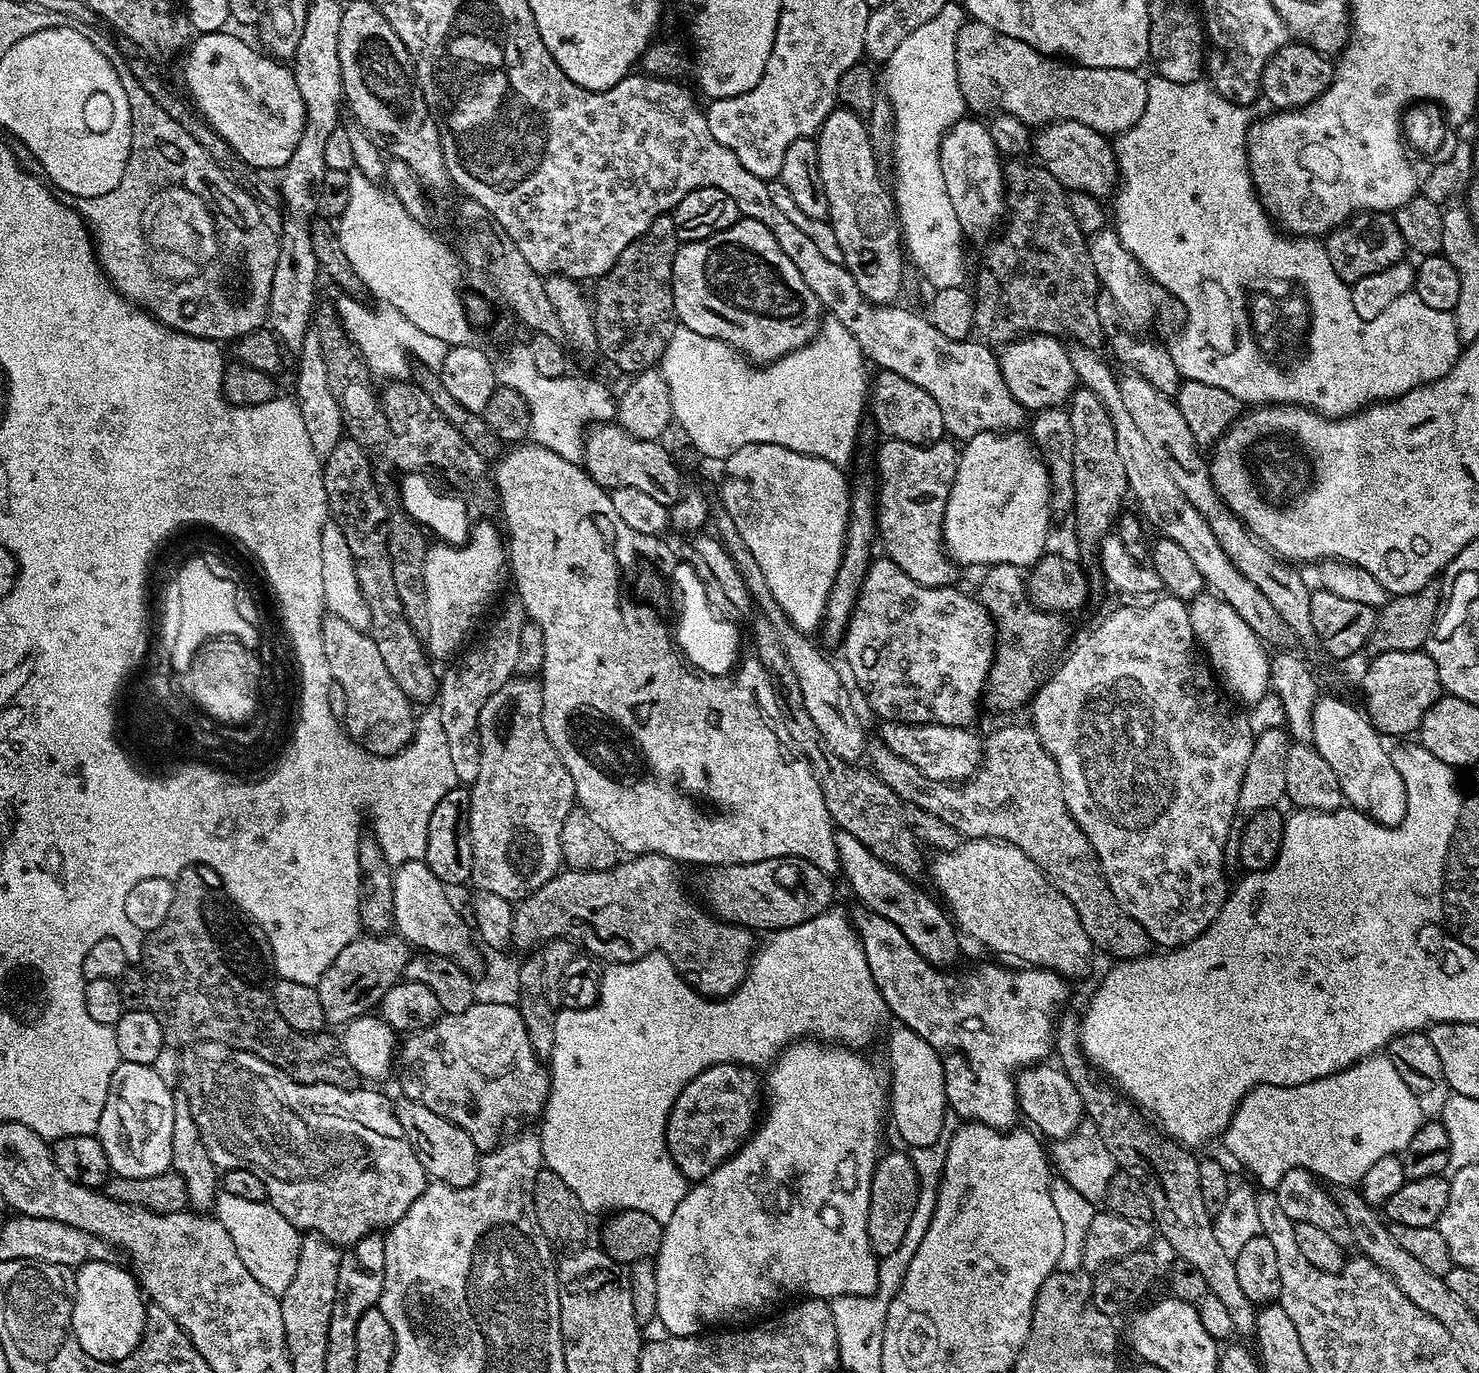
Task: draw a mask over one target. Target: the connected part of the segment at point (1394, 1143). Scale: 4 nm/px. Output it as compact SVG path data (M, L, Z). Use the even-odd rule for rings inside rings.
M1373 1054L1350 1068L1342 1068L1305 1084L1258 1085L1240 1099L1231 1122L1222 1133L1222 1141L1225 1150L1253 1176L1251 1179L1257 1185L1260 1183L1261 1189L1275 1190L1291 1168L1306 1168L1329 1185L1356 1186L1378 1158L1403 1153L1410 1138L1414 1138L1422 1123L1420 1104L1416 1100L1419 1100L1417 1093L1402 1082L1402 1074L1398 1074L1394 1062L1387 1055Z

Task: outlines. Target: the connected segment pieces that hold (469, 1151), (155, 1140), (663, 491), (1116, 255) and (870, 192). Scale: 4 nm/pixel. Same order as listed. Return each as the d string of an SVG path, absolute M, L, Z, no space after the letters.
M403 1098L395 1101L396 1117L400 1120L400 1131L408 1137L413 1144L416 1153L420 1155L420 1161L425 1172L433 1181L441 1184L449 1184L455 1188L470 1186L478 1178L480 1173L481 1153L477 1152L470 1134L462 1130L457 1124L451 1124L446 1118L426 1110L413 1100Z
M121 1062L116 1067L112 1075L112 1085L108 1087L108 1097L106 1098L106 1106L102 1110L102 1118L100 1125L96 1127L95 1135L102 1142L102 1150L106 1150L106 1158L110 1162L113 1173L117 1176L125 1176L126 1178L150 1178L157 1176L172 1168L172 1139L174 1138L174 1102L176 1101L173 1089L168 1089L168 1084L162 1077L156 1073L157 1069L150 1064L139 1064L138 1062Z
M615 422L597 423L587 433L584 441L582 464L592 481L601 484L606 490L613 488L642 490L642 494L650 494L650 498L654 498L657 502L672 506L675 505L678 494L683 493L685 488L680 481L680 472L676 469L675 462L662 445L663 443L654 440L634 438Z
M1101 230L1091 237L1088 244L1090 262L1094 262L1096 279L1100 281L1103 291L1108 292L1110 297L1117 304L1123 319L1132 328L1144 328L1147 324L1152 324L1156 320L1156 315L1160 312L1160 307L1166 301L1166 293L1159 284L1155 284L1151 278L1144 273L1142 266L1122 246L1115 230Z
M837 106L833 108L832 113L824 120L824 125L820 128L815 137L816 153L818 154L818 170L822 174L822 186L826 190L826 202L828 203L828 220L834 230L834 238L838 238L838 246L842 246L842 263L848 269L848 273L858 282L858 290L862 290L864 297L872 304L892 304L895 296L899 294L900 287L904 284L904 260L906 264L906 252L902 247L902 229L900 226L900 217L896 207L896 201L893 193L884 185L884 180L880 177L880 168L876 165L876 152L872 149L872 140L868 137L868 128L863 124L865 122L862 116L852 112L848 107Z

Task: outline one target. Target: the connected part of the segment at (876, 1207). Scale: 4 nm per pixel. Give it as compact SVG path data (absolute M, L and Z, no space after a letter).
M907 1151L886 1152L876 1161L870 1186L870 1210L868 1211L868 1241L872 1243L873 1252L880 1258L896 1250L902 1242L907 1226L910 1225L917 1193L922 1187L920 1173L916 1171Z

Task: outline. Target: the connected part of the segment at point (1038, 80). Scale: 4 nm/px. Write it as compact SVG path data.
M966 22L956 34L956 77L965 105L976 112L999 110L1013 115L1027 126L1073 120L1098 130L1103 136L1119 137L1120 133L1133 128L1138 118L1142 118L1142 110L1146 110L1148 80L1140 74L1130 68L1086 68L1083 64L1046 56L1034 50L1034 46L1018 38L1010 38L985 24Z

